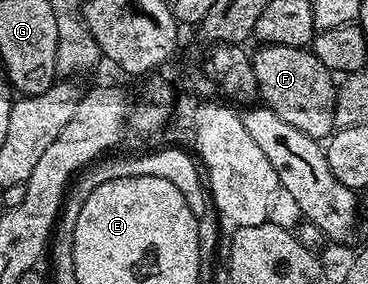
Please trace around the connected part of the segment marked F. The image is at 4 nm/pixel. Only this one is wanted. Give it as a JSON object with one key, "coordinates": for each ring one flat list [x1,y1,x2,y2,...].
{"coordinates":[[285,46,259,47,260,51,252,54,254,76,258,76,260,98,263,105,268,106,286,124,294,124,298,132,306,132,306,136,324,140,337,129,336,124,336,92,338,82,333,71,328,70,312,54,308,48,286,48]]}

